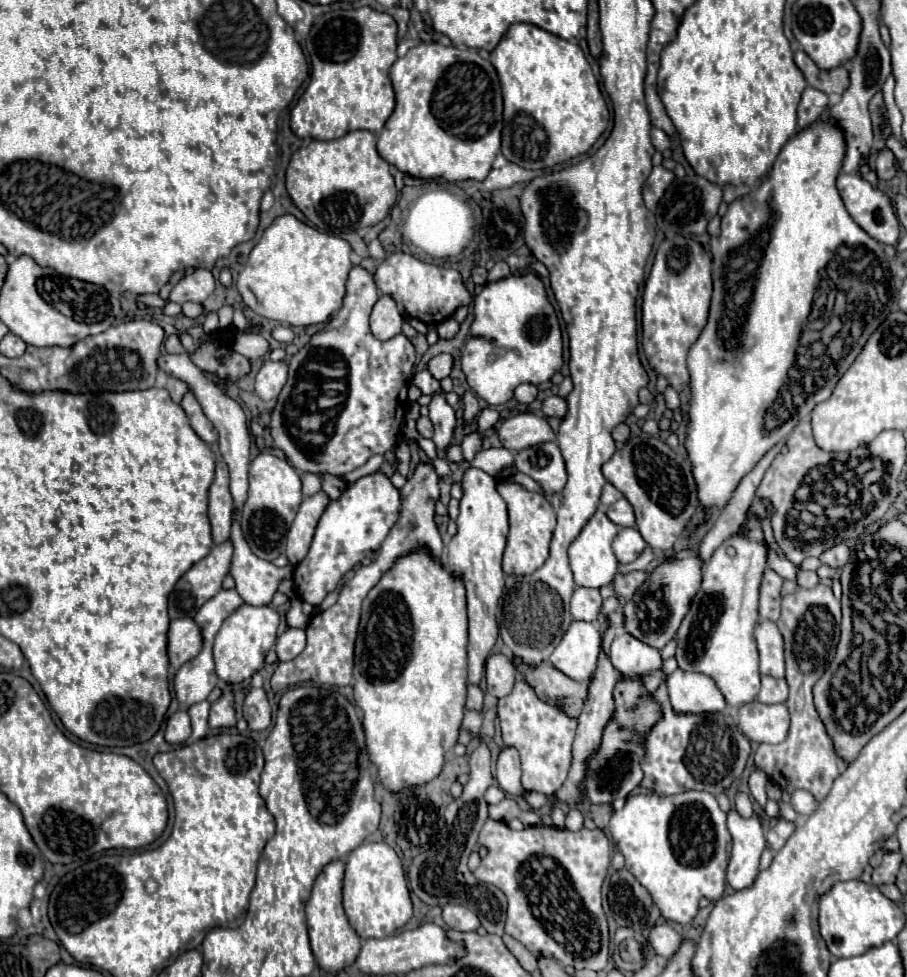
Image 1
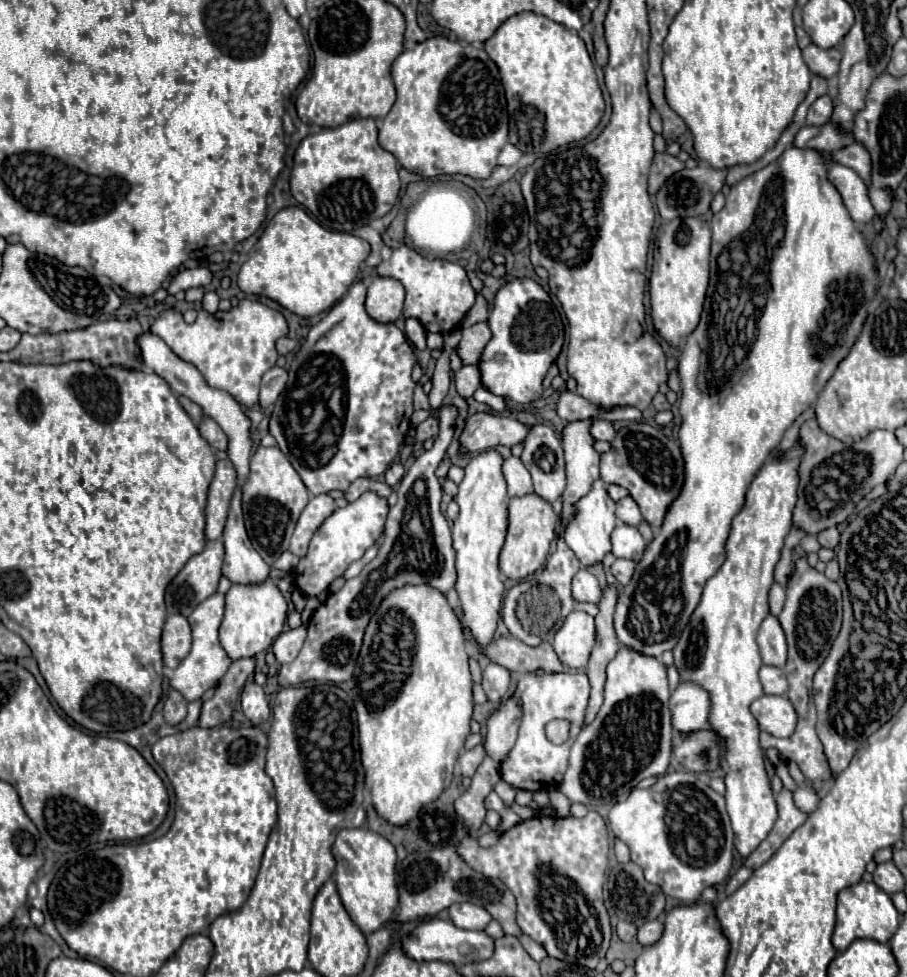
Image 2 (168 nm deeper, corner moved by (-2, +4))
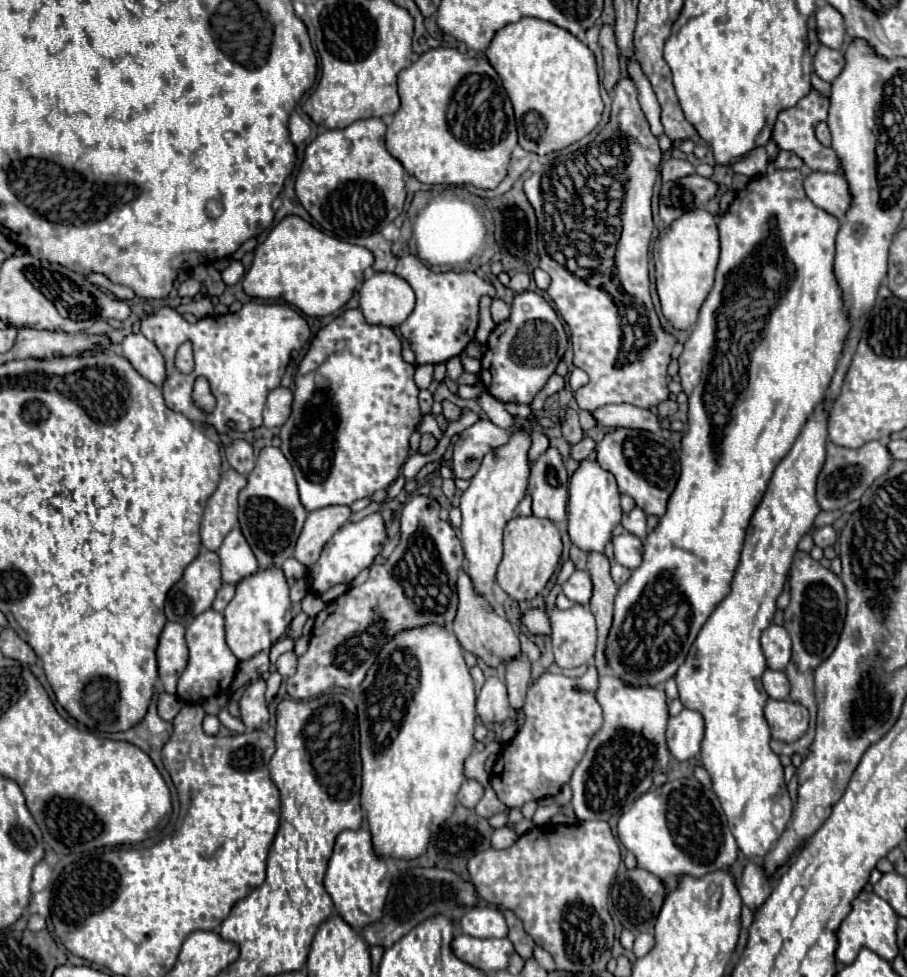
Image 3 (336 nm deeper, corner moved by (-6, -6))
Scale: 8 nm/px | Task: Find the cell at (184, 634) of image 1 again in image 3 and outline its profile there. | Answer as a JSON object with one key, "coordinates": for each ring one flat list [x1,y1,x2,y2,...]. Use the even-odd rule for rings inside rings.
{"coordinates":[[166,623,156,647,158,675,164,683,164,691,174,695,176,681,188,663,188,647,184,641,184,627,178,623]]}

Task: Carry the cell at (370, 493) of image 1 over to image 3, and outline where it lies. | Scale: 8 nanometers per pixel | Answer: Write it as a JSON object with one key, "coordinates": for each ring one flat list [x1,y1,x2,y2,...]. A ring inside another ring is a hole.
{"coordinates":[[372,513,358,523,342,525,342,529,338,529,338,533,334,533,334,537,324,545,320,559,310,569,312,591,314,593,324,593,338,583,352,581,362,569,366,569,374,563,374,559,382,553,382,547,384,547,386,539,388,539,388,535,386,535,384,519,382,519,380,513]]}

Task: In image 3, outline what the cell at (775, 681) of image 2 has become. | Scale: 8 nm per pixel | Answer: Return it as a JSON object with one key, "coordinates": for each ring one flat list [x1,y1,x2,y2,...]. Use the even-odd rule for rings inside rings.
{"coordinates":[[766,669,762,675,762,683,766,693,772,699,788,699,790,693,790,683,784,671,774,671,774,669]]}

